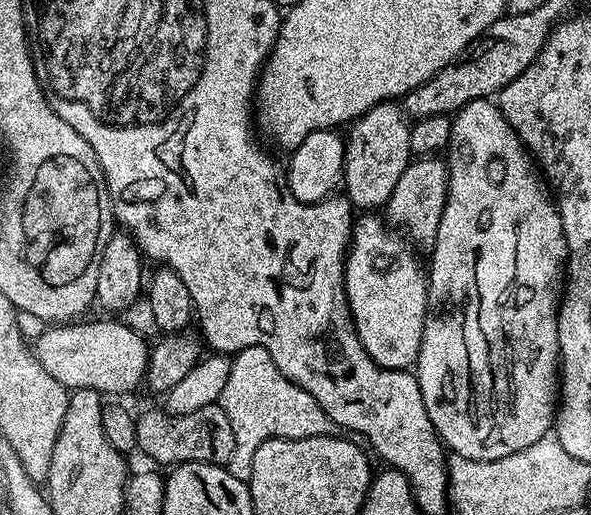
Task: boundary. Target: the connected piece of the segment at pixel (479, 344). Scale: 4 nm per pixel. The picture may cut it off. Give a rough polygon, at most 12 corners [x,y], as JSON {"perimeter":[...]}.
{"perimeter":[[492,99],[454,114],[414,372],[457,457],[549,436],[568,244]]}

